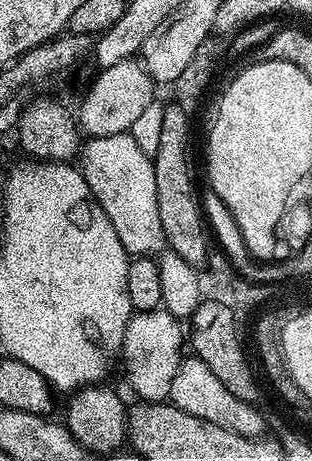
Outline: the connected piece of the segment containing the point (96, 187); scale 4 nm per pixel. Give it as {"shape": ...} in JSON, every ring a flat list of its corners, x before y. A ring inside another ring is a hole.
{"shape":[[129,131,115,136,95,136,87,141,80,148,81,174,104,214,108,214,127,253,146,258,154,254,150,252,160,251,166,244,166,235,160,226,160,210,156,202,155,161,136,146]]}

